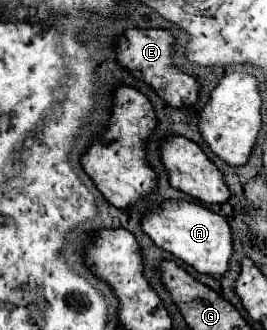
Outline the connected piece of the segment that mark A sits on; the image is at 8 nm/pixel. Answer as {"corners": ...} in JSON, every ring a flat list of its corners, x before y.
{"corners":[[184,200,164,202,156,212,142,218,142,230,154,240,156,246,174,254,178,260,186,262,200,274,220,278,230,270,230,258,234,252,232,230,220,214,200,204]]}

